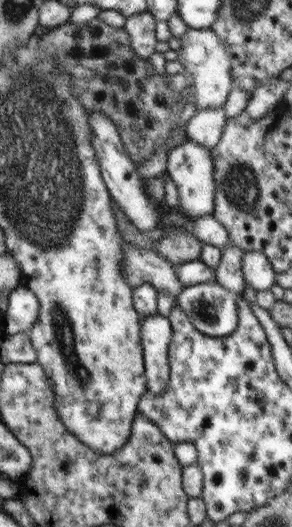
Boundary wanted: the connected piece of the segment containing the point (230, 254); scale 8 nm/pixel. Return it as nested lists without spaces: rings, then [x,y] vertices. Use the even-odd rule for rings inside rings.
[[[229,241],[229,245],[222,252],[220,263],[215,269],[216,281],[222,287],[226,287],[228,292],[232,292],[234,296],[242,295],[247,285],[241,268],[243,253],[244,250]]]

